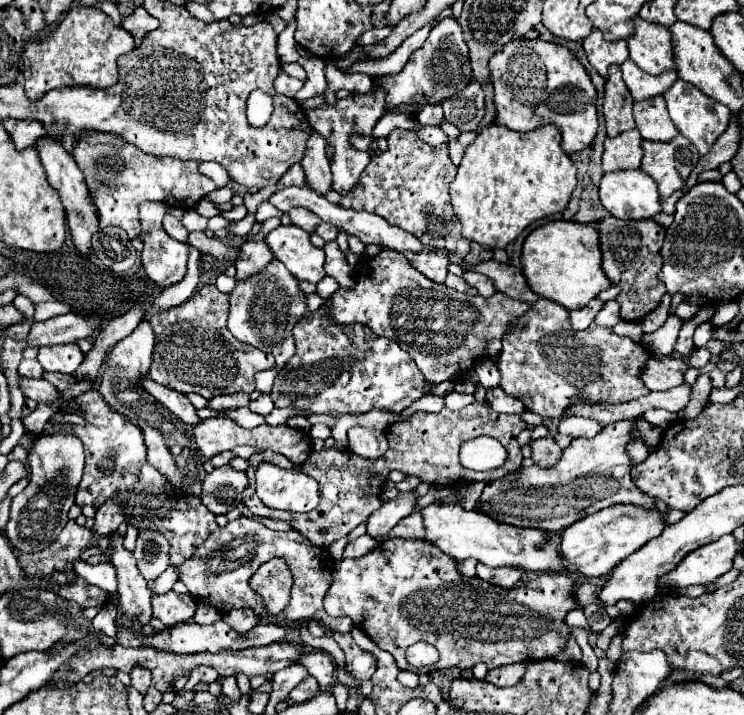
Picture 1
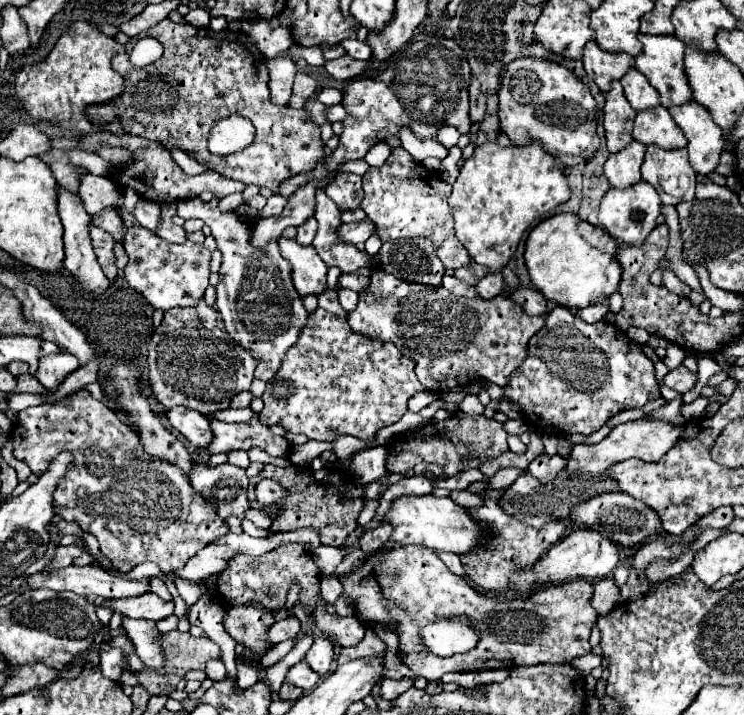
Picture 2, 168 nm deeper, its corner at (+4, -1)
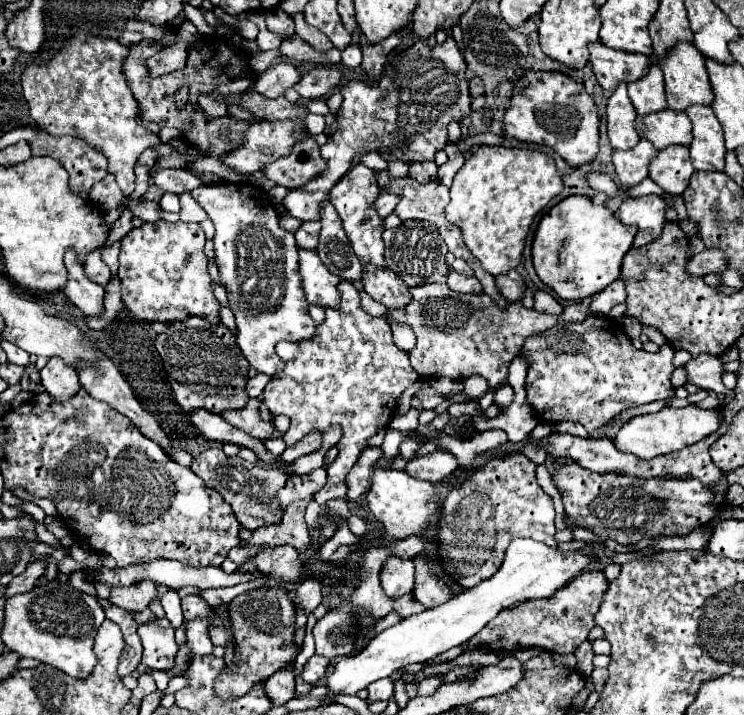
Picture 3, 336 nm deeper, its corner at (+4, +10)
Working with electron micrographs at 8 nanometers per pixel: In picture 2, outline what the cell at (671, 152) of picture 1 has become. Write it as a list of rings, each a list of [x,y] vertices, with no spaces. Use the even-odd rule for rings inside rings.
[[[648,147],[646,157],[642,163],[642,179],[648,181],[656,193],[660,195],[664,205],[678,205],[682,201],[694,199],[694,185],[696,185],[696,171],[690,167],[686,149],[660,149],[660,147]]]

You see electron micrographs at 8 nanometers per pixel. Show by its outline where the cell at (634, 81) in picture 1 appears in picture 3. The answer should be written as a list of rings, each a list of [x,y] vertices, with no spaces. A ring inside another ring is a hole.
[[[652,64],[644,78],[628,84],[628,96],[640,116],[666,110],[668,104],[666,104],[662,70],[656,64]]]

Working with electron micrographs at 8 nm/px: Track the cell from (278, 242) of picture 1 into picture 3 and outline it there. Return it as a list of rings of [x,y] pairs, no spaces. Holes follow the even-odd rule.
[[[300,250],[300,276],[308,304],[316,304],[322,308],[340,308],[340,278],[324,268],[316,252]]]

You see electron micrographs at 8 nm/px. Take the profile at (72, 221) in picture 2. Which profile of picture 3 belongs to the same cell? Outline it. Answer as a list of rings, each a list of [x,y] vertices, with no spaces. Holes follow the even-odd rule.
[[[66,252],[68,284],[64,288],[66,298],[84,312],[84,316],[102,316],[104,312],[104,288],[84,276],[84,266],[74,252]]]

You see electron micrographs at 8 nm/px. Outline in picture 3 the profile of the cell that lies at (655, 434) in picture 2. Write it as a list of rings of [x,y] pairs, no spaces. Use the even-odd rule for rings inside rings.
[[[688,404],[686,408],[674,410],[674,408],[664,408],[656,414],[646,414],[646,416],[636,416],[630,422],[626,422],[618,436],[614,438],[614,444],[622,452],[632,452],[642,460],[652,460],[654,456],[664,456],[670,452],[678,452],[684,446],[696,444],[698,440],[710,436],[720,428],[722,422],[722,412],[720,410],[702,410],[694,404]]]

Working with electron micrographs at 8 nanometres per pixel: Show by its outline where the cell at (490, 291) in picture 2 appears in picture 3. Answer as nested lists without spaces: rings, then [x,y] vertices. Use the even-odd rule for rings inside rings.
[[[512,270],[510,274],[506,276],[498,276],[496,278],[496,286],[500,290],[500,294],[512,304],[512,302],[520,302],[524,298],[524,290],[526,290],[526,284],[524,284],[524,278]]]

